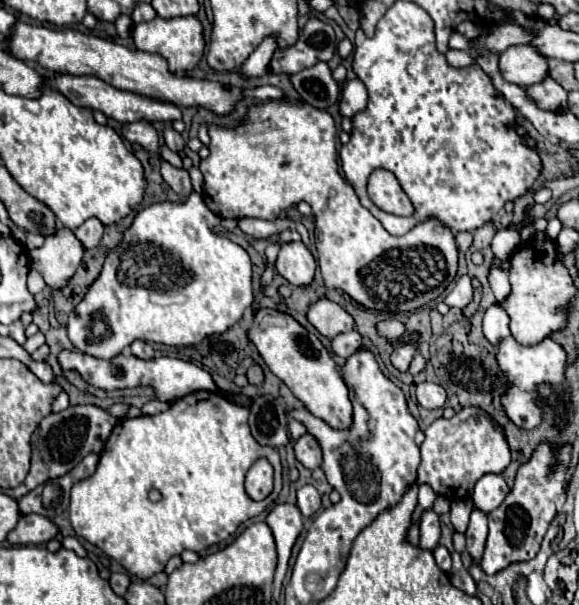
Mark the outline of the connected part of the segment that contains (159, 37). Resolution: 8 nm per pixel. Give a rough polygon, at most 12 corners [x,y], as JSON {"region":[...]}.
{"region":[[196,16],[134,26],[138,50],[162,54],[174,74],[204,56]]}

